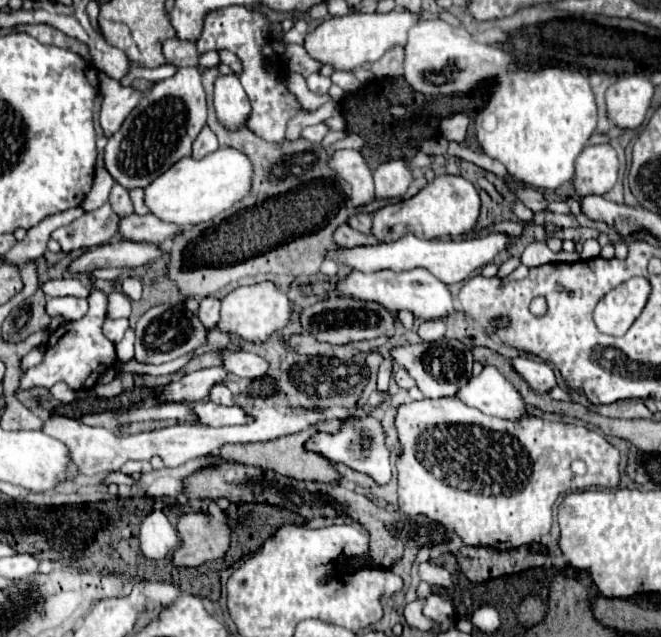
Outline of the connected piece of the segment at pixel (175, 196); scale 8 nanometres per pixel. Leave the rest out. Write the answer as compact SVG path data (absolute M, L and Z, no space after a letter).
M217 149L203 159L183 157L169 167L163 175L159 175L159 179L145 187L145 205L157 219L165 223L195 225L211 219L211 215L219 215L223 209L229 209L239 199L247 197L249 189L251 161L247 155L235 149Z

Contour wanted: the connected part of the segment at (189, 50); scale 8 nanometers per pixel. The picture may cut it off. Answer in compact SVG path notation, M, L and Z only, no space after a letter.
M167 39L163 43L163 55L169 65L175 67L199 67L199 57L195 51L195 43L191 41L179 41L179 39Z

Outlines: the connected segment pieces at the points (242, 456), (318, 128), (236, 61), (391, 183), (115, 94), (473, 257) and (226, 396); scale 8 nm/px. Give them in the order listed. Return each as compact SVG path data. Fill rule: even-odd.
M299 431L295 435L287 435L287 437L279 437L273 441L263 441L263 443L235 443L235 445L223 445L219 457L223 461L237 461L243 465L253 465L253 467L261 467L261 469L271 469L275 473L287 475L291 479L301 479L301 481L321 481L321 483L331 483L335 479L339 479L335 467L331 463L327 463L321 455L315 455L311 451L303 451L303 443L307 441L309 435L313 435L315 431Z
M319 123L319 125L313 125L313 127L305 127L305 129L301 131L301 137L307 139L307 141L311 141L311 143L321 143L321 139L325 137L327 131L329 131L329 129L327 129L323 123Z
M219 51L219 53L221 53L221 63L229 65L237 75L243 71L243 67L241 67L241 59L239 59L235 53L231 53L231 51Z
M395 159L379 165L373 173L373 179L375 179L375 199L393 199L403 197L407 193L413 175L405 167L403 159Z
M99 73L99 91L103 93L99 123L105 137L111 137L119 131L125 117L139 103L141 93L133 87L121 87L117 79L111 79L105 73Z
M491 233L487 237L479 239L419 239L415 235L405 235L395 243L381 243L373 247L355 247L355 249L339 249L335 253L329 253L329 259L335 259L337 263L343 263L351 269L363 271L363 273L375 273L375 271L411 271L417 267L423 267L431 271L437 279L441 279L447 285L465 281L473 271L479 267L491 263L491 259L505 251L509 247L509 237L503 233Z
M217 383L217 385L211 387L209 399L211 399L213 403L219 403L219 405L231 405L231 403L235 403L231 391L229 391L227 385L223 385L223 383Z

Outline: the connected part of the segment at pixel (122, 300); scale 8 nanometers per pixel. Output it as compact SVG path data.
M109 293L109 309L107 315L111 319L129 317L131 315L131 299L125 293Z

